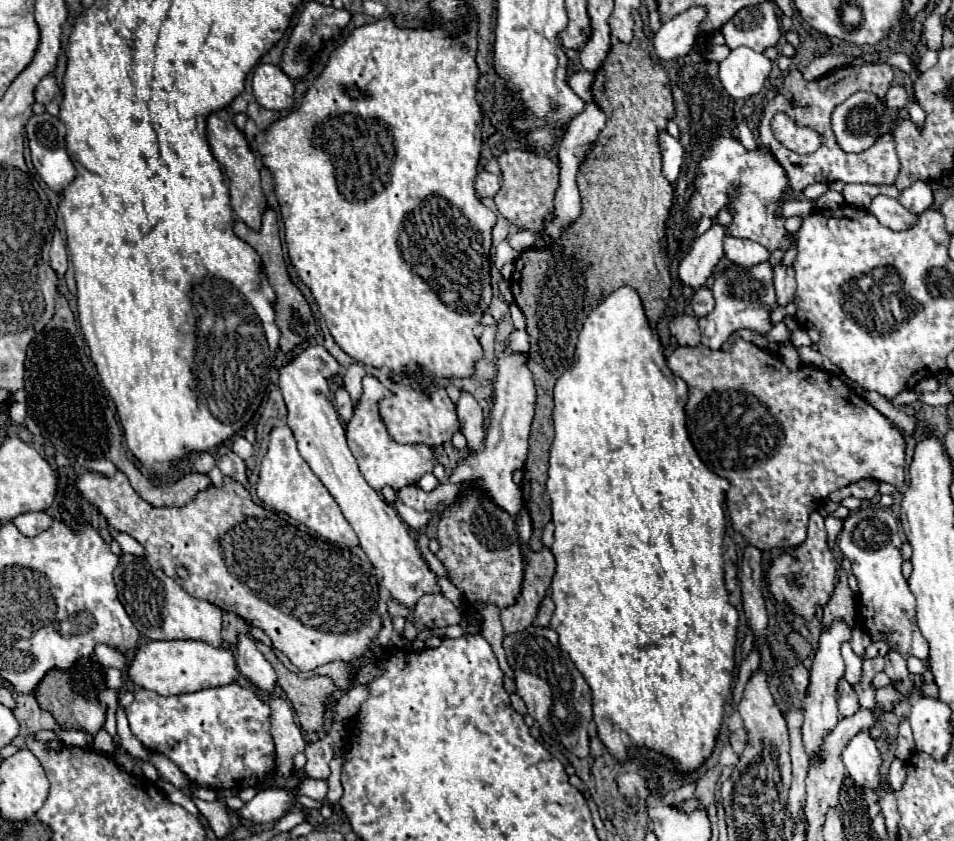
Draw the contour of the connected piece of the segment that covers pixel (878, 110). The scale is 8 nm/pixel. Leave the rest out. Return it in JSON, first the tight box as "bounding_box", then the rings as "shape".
{"bounding_box":[832,91,896,153],"shape":[[[858,91],[852,97],[848,97],[842,105],[836,107],[836,111],[832,113],[832,129],[834,129],[836,139],[844,151],[860,153],[864,149],[868,149],[882,133],[890,131],[894,127],[894,119],[896,119],[896,113],[890,111],[884,105],[884,101],[880,101],[872,93]]]}

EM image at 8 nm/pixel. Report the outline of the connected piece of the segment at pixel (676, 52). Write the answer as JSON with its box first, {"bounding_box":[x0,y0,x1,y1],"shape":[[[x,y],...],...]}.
{"bounding_box":[654,7,706,61],"shape":[[[690,7],[688,11],[676,15],[654,37],[654,53],[662,61],[674,61],[684,57],[700,35],[700,25],[706,19],[704,7]]]}

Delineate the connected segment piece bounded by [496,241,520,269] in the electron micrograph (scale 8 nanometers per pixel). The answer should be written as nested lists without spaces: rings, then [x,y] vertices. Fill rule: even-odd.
[[[502,241],[498,247],[496,247],[496,269],[502,269],[502,265],[509,261],[515,261],[520,256],[520,253],[516,253],[508,241]]]

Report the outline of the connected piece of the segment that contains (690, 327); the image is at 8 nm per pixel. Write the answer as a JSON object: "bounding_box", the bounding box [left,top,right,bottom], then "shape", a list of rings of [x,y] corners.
{"bounding_box":[668,313,700,345],"shape":[[[682,313],[682,315],[674,315],[668,323],[670,333],[678,339],[680,345],[698,345],[700,343],[700,327],[698,327],[698,319],[694,315]]]}

